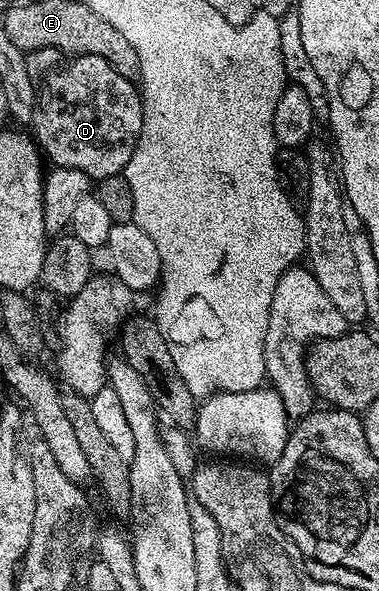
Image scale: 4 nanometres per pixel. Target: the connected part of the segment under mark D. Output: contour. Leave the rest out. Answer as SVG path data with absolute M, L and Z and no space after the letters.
M30 49L25 53L25 62L27 63L27 75L31 75L31 83L36 93L36 105L33 112L33 120L31 122L31 131L34 135L38 146L43 150L44 156L53 160L55 167L69 166L72 169L83 171L90 177L90 180L100 181L108 176L115 176L124 172L133 154L133 148L137 146L137 134L141 131L141 123L143 120L143 98L139 92L138 86L134 82L129 81L123 75L119 75L119 71L115 71L115 67L111 67L111 63L107 59L103 59L99 55L83 55L82 57L70 56L67 60L66 54L59 52L58 49Z

